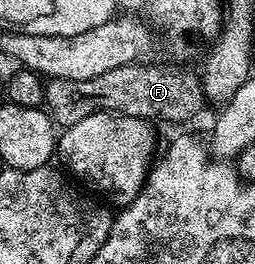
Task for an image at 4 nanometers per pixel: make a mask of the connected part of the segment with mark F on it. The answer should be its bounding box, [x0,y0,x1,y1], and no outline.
[44,61,206,129]

